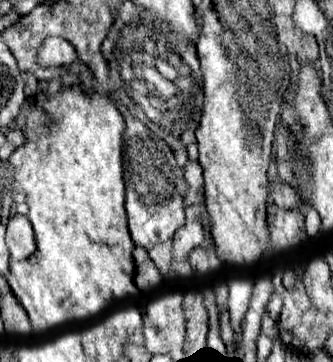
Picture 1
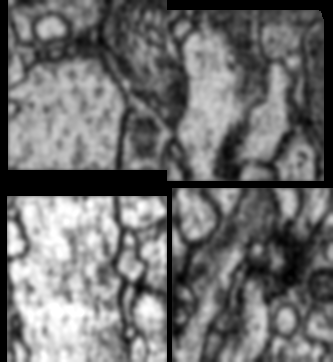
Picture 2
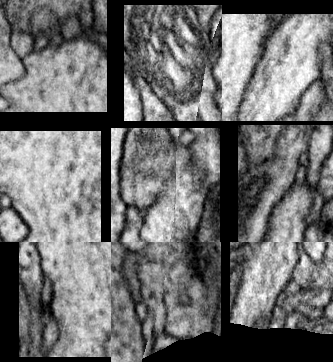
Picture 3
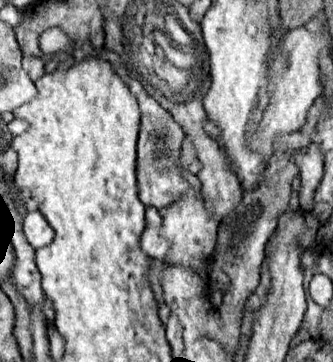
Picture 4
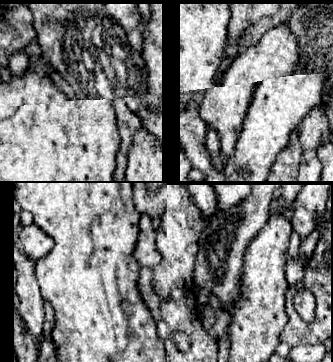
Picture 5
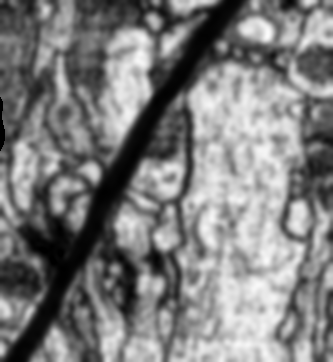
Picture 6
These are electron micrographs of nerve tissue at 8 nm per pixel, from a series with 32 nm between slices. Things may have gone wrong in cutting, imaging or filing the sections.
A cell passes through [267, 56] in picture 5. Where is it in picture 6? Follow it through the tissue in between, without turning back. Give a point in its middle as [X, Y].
[64, 119]

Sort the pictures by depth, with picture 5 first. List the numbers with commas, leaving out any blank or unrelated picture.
5, 3, 4, 2, 6, 1

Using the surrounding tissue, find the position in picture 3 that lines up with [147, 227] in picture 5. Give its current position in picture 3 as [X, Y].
[131, 217]

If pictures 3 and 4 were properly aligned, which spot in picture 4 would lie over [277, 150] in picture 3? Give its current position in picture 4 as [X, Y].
[269, 177]

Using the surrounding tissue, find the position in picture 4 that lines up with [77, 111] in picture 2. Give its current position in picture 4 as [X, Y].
[89, 121]

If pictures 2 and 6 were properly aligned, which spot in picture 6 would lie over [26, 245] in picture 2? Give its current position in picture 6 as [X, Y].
[283, 224]

